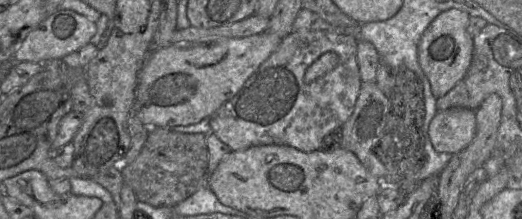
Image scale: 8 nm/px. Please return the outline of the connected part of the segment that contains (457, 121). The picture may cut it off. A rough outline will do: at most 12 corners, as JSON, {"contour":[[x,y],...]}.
{"contour":[[471,108],[438,111],[428,129],[434,149],[451,155],[476,135]]}

